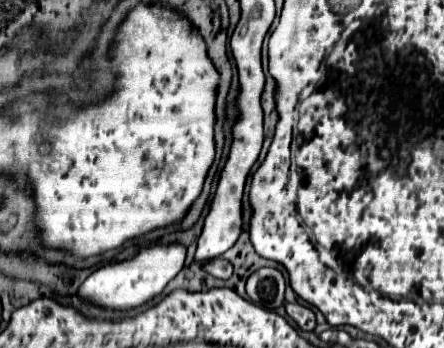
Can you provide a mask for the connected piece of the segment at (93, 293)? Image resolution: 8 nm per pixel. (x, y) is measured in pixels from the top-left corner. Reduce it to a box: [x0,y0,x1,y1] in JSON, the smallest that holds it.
[79,242,187,310]

